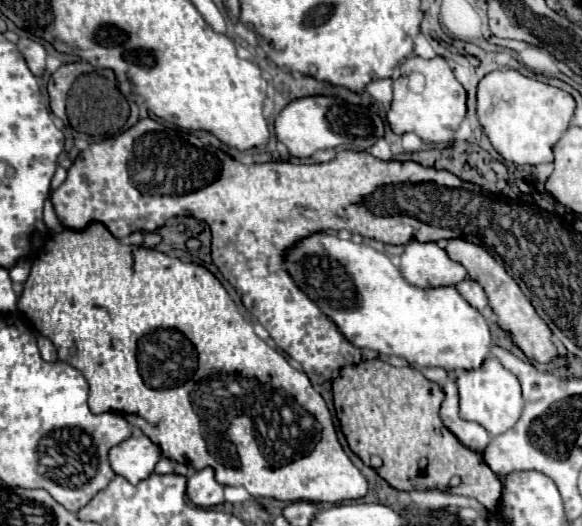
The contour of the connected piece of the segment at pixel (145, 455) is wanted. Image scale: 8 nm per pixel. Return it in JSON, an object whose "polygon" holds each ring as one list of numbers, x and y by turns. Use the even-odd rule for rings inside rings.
{"polygon":[[145,434,131,436,109,452,111,468,131,484,139,484,141,480,149,478,161,458,161,448]]}

